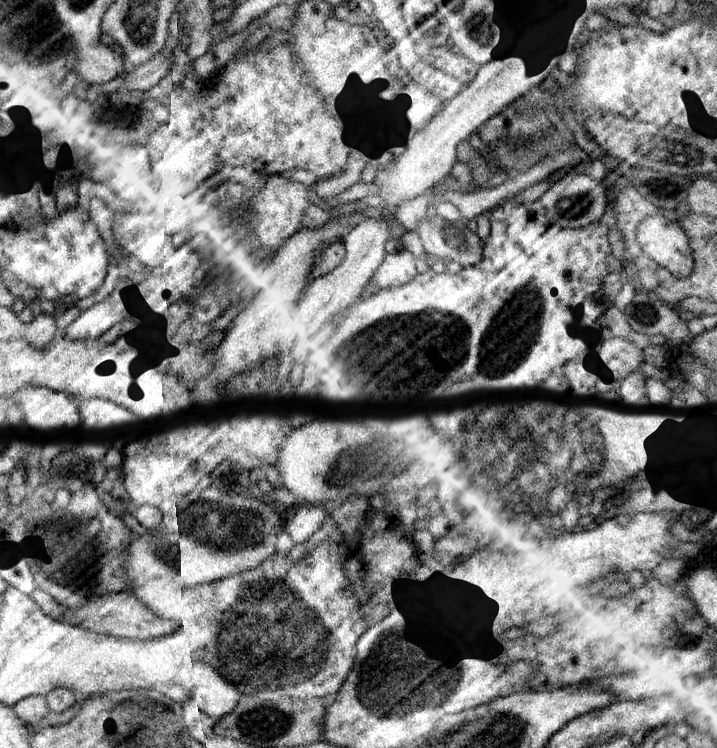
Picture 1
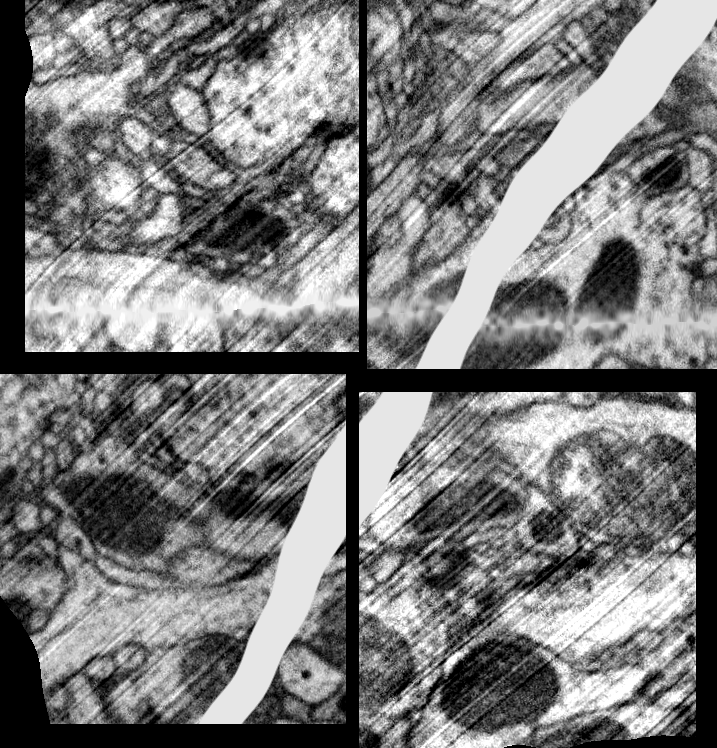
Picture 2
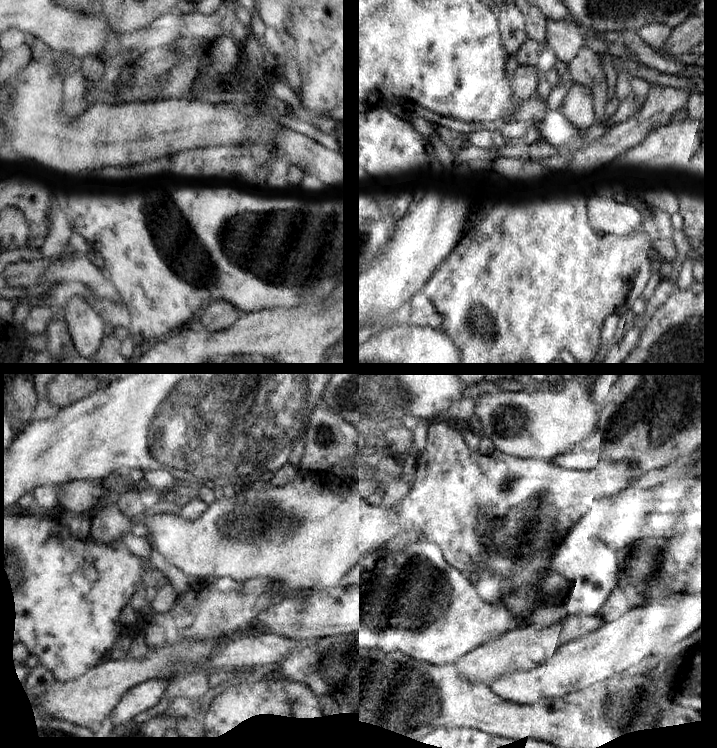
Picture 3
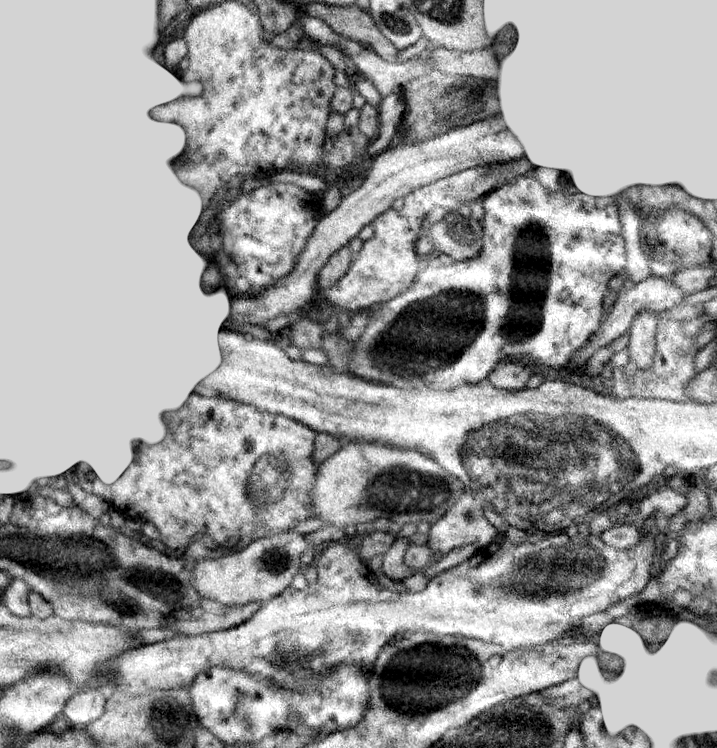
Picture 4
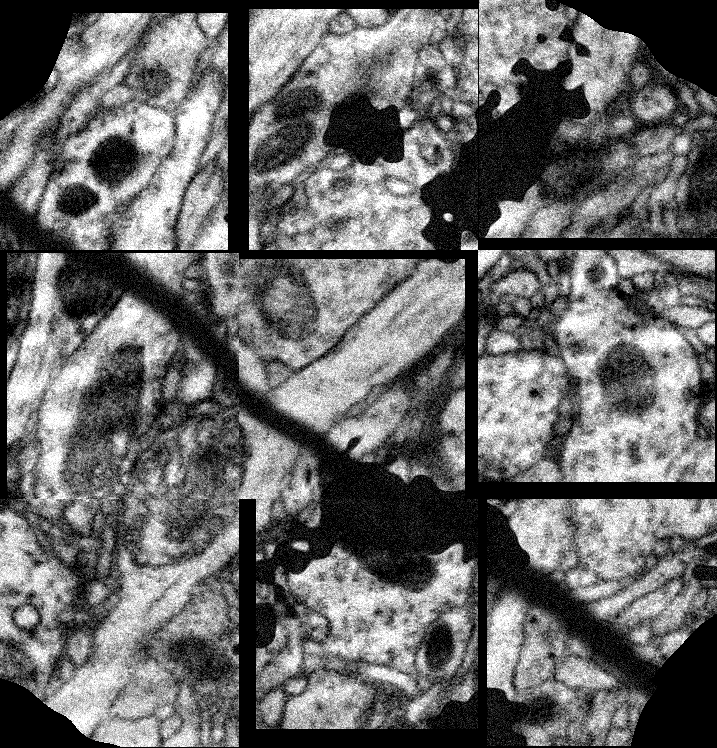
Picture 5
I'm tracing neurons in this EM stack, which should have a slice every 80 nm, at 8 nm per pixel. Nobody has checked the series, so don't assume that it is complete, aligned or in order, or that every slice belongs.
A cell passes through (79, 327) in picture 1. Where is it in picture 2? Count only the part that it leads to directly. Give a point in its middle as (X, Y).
(167, 221)

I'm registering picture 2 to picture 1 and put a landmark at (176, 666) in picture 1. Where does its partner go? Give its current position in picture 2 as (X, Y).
(239, 608)

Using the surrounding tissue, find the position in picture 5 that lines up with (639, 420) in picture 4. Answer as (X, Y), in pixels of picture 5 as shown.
(171, 592)

